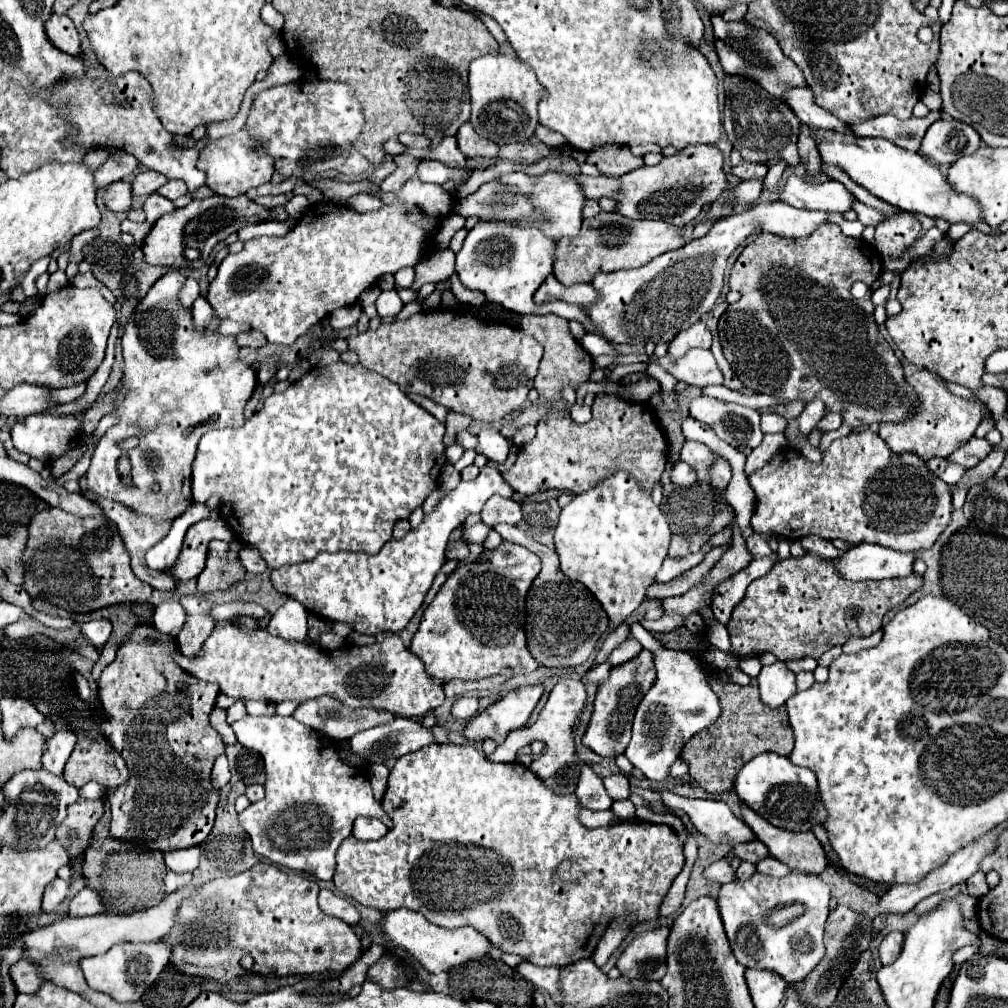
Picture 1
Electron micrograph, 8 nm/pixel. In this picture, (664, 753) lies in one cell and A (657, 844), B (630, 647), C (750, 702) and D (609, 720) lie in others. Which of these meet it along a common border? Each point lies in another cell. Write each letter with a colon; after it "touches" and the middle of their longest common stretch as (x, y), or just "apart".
A: apart
B: touches (637, 640)
C: touches (719, 707)
D: touches (647, 692)

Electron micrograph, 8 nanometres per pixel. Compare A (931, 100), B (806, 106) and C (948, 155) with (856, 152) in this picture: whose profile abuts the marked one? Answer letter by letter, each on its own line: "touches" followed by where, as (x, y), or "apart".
A: apart
B: touches (832, 131)
C: touches (922, 155)

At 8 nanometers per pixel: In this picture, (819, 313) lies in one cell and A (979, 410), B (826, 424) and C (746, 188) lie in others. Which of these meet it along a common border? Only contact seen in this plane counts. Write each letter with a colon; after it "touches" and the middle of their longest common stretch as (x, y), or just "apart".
A: touches (913, 408)
B: touches (839, 413)
C: apart

